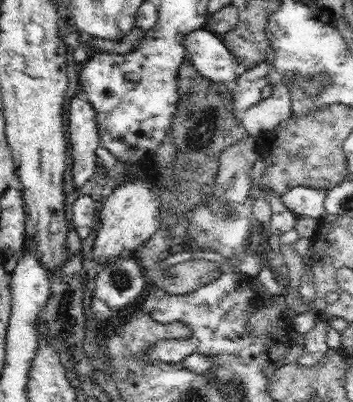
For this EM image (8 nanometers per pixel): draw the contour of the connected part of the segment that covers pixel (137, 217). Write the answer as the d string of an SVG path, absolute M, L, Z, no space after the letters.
M141 178L115 187L112 194L105 199L101 199L99 204L102 207L99 218L101 227L94 240L93 256L94 260L102 265L105 262L109 262L111 258L117 258L117 256L123 254L136 253L155 234L162 221L160 202L158 201L157 193L153 190L153 184L148 184Z

